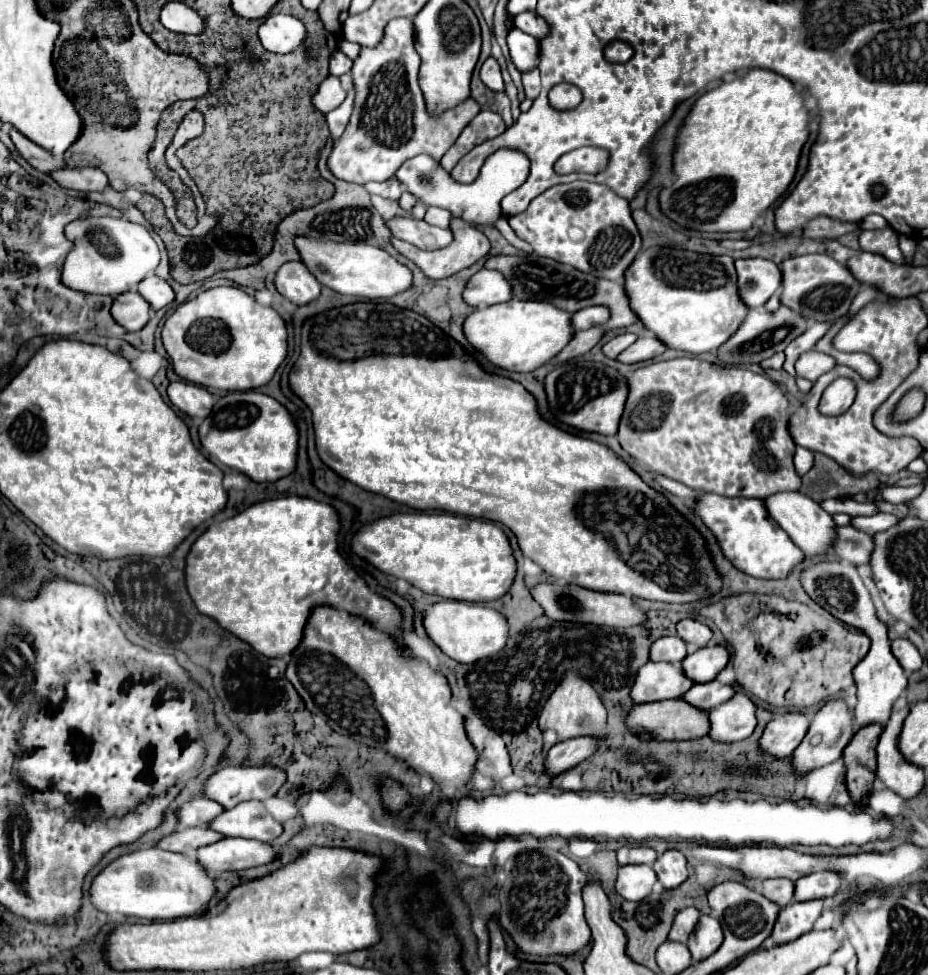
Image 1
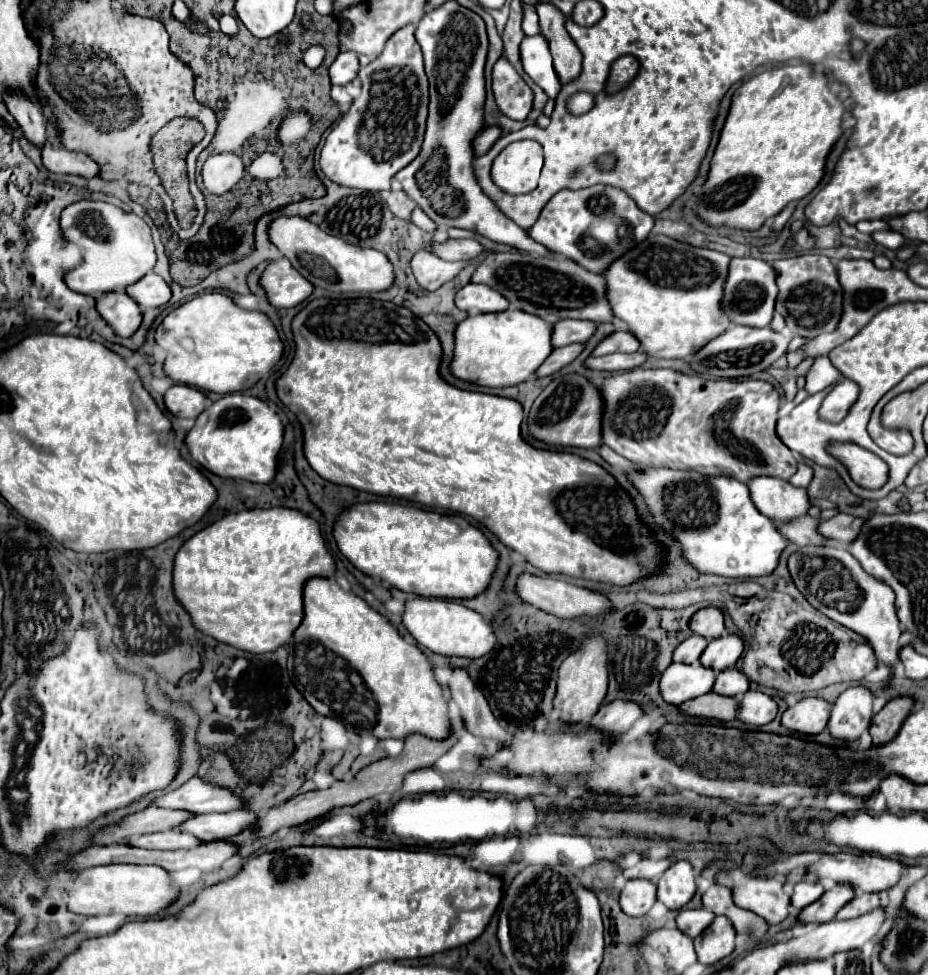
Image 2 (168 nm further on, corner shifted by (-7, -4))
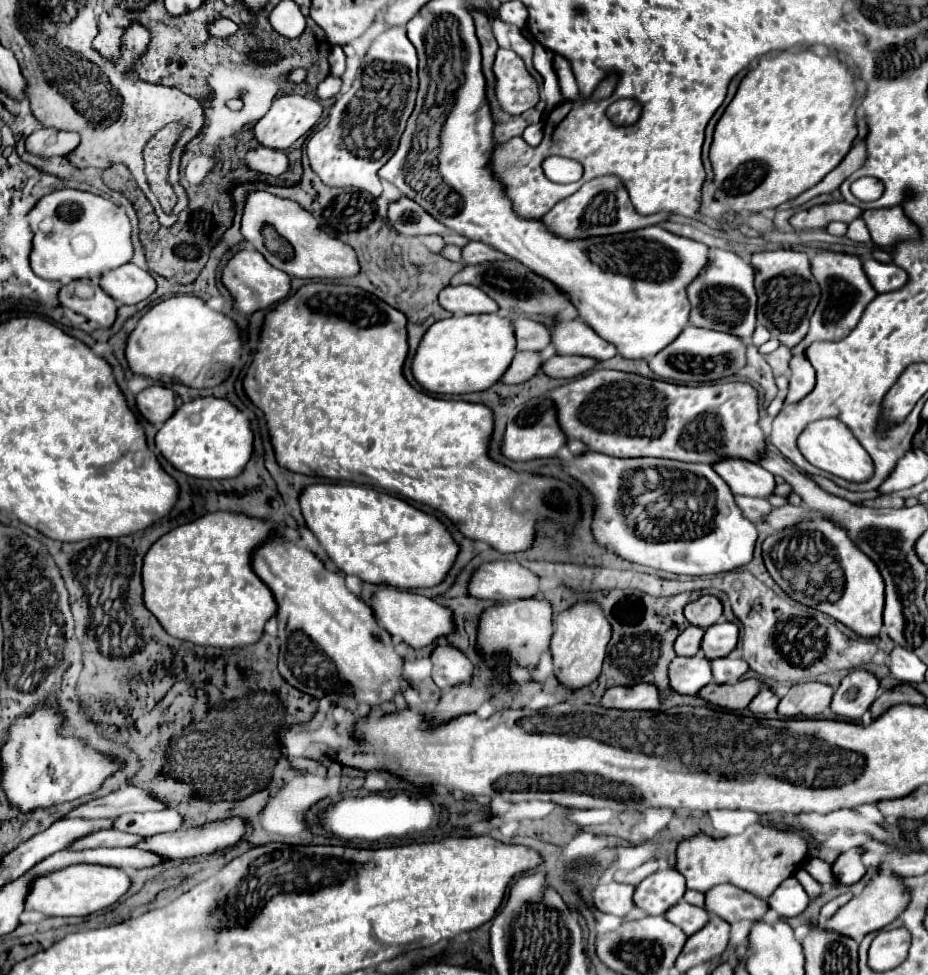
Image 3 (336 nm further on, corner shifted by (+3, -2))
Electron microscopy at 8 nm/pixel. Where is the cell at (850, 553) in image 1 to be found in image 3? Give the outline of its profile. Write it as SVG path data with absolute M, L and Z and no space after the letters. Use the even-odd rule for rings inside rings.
M733 494L733 496L735 496L735 502L737 502L739 510L743 512L743 516L745 516L745 518L749 518L751 522L755 522L755 524L759 524L759 522L761 522L761 518L771 510L771 506L769 506L769 502L767 502L765 498L737 496L737 494Z

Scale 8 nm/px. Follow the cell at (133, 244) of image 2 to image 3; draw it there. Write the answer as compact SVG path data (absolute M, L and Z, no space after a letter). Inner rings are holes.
M63 188L45 194L27 214L27 222L33 232L29 264L45 280L57 280L61 284L79 278L97 280L101 274L127 264L133 256L131 222L125 210L91 192Z

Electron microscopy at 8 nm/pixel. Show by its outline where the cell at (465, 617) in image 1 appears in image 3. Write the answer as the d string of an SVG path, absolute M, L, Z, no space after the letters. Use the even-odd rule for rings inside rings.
M381 586L377 592L373 592L371 608L373 608L373 616L377 618L377 622L395 640L401 640L401 642L409 644L411 648L423 648L427 644L431 644L435 638L455 630L453 614L451 614L449 608L437 604L431 598L425 598L425 596L419 596L419 594L411 594L411 592L405 592L405 590ZM435 628L445 628L445 630L435 630Z

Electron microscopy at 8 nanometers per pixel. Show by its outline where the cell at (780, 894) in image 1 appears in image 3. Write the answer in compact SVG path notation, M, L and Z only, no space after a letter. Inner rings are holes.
M719 884L705 894L705 910L733 924L737 920L759 920L769 910L765 900L755 898L731 884Z

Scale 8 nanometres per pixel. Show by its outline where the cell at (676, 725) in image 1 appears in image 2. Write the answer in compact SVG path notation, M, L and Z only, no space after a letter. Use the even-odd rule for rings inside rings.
M711 692L711 694L703 694L699 698L693 698L691 702L683 702L683 706L679 706L679 710L681 710L681 714L687 714L687 716L729 722L737 714L737 702L733 698L725 698L725 696Z

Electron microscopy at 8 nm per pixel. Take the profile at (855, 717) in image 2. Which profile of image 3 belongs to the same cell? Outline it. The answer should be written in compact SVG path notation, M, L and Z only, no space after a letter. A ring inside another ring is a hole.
M851 670L837 688L831 710L845 720L861 720L863 712L875 702L879 680L867 670Z

